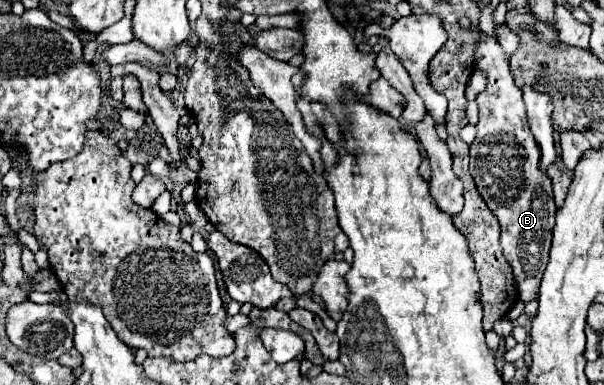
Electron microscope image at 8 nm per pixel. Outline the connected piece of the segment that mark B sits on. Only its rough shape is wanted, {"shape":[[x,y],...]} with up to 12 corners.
{"shape":[[495,38],[469,170],[521,300],[549,260],[551,180]]}

